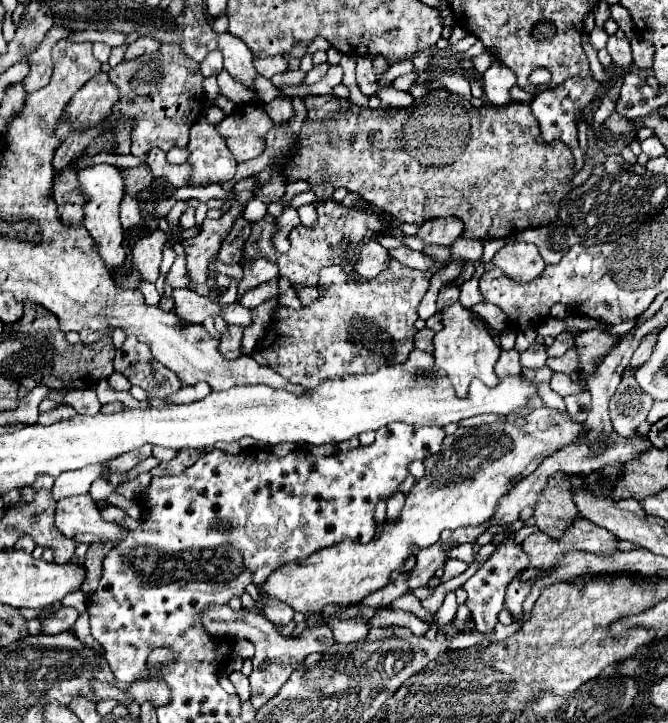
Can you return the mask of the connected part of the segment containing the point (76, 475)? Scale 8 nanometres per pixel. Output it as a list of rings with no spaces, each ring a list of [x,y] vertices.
[[[88,466],[78,472],[64,472],[54,480],[52,486],[52,498],[60,500],[64,496],[78,496],[86,494],[90,484],[104,474],[104,466]]]

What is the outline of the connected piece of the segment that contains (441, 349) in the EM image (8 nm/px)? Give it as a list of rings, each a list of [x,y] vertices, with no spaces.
[[[460,302],[452,304],[444,312],[444,330],[436,332],[434,336],[434,358],[436,366],[442,366],[444,372],[450,376],[456,394],[468,396],[468,386],[474,378],[480,378],[486,386],[496,386],[498,376],[494,372],[494,364],[500,356],[500,346],[494,342],[486,324],[470,310],[462,308]]]

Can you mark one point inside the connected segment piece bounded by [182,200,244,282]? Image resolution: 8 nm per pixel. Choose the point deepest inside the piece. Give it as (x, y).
(198, 250)

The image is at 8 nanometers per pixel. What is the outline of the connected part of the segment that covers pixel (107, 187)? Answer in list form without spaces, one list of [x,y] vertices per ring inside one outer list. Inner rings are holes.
[[[96,164],[96,166],[88,166],[84,170],[80,170],[78,174],[80,180],[80,188],[82,192],[88,194],[88,204],[84,206],[84,226],[90,232],[94,246],[98,250],[98,254],[102,256],[102,260],[106,262],[108,268],[118,268],[124,264],[126,260],[126,250],[124,250],[124,230],[120,224],[120,202],[124,196],[124,184],[122,184],[122,174],[116,166],[108,166],[108,164]]]

